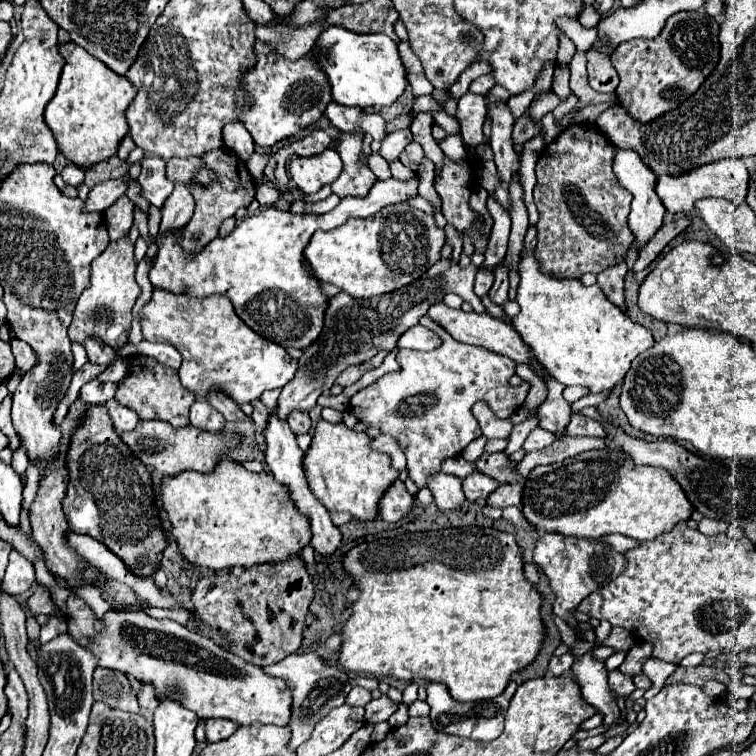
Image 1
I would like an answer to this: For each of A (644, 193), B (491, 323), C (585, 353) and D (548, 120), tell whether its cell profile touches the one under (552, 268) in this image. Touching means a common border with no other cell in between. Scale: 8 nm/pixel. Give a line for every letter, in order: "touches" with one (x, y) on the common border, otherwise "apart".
A: touches (629, 193)
B: apart
C: touches (548, 273)
D: touches (555, 138)

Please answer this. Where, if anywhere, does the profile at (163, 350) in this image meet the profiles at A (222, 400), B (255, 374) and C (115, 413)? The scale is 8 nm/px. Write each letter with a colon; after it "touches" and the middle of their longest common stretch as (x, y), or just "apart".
A: apart
B: touches (171, 345)
C: apart

